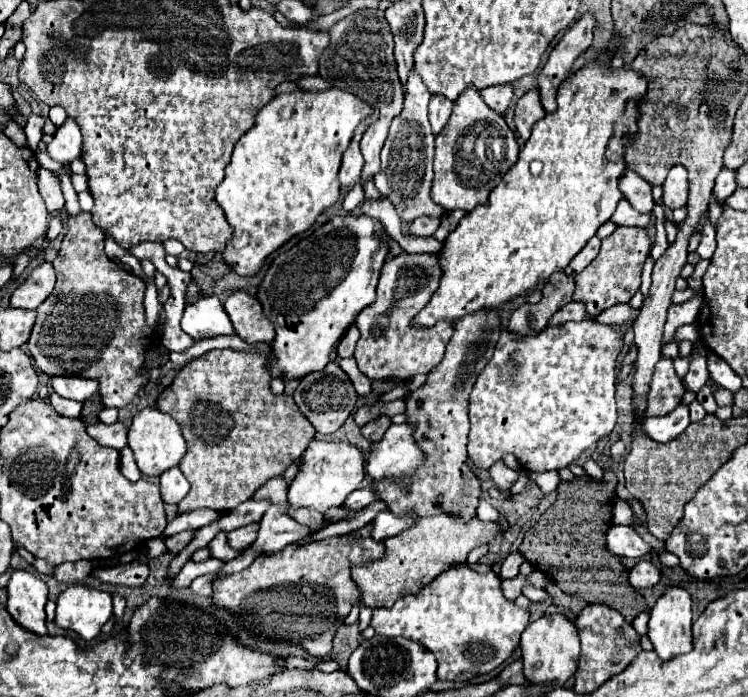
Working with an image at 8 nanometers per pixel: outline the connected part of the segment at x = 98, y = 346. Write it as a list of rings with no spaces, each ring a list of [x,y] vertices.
[[[80,212],[80,216],[76,218],[70,218],[68,220],[68,232],[62,240],[62,248],[58,252],[58,256],[54,258],[52,262],[54,270],[56,270],[56,276],[58,276],[58,282],[50,294],[50,298],[46,298],[46,302],[36,310],[38,312],[38,318],[36,318],[36,324],[34,324],[34,330],[32,330],[32,336],[28,340],[28,348],[30,348],[30,354],[34,356],[34,362],[36,362],[36,368],[40,368],[44,374],[48,376],[82,376],[82,378],[96,378],[100,382],[100,396],[102,396],[102,402],[106,406],[114,406],[114,408],[122,408],[126,406],[140,390],[142,384],[146,384],[148,380],[148,374],[140,374],[140,366],[144,362],[144,350],[148,344],[156,342],[156,332],[150,330],[144,322],[144,306],[142,306],[142,300],[144,300],[144,290],[146,286],[142,284],[142,278],[138,278],[136,274],[124,270],[120,264],[116,264],[114,260],[110,260],[104,252],[104,232],[100,226],[94,224],[92,220],[92,214],[88,212]]]

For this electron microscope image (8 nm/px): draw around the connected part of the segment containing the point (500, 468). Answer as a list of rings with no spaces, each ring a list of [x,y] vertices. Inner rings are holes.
[[[496,462],[488,472],[490,472],[494,484],[496,484],[500,490],[508,490],[508,488],[512,486],[512,482],[516,480],[516,476],[518,476],[518,472],[516,472],[516,470],[510,470],[504,462]]]

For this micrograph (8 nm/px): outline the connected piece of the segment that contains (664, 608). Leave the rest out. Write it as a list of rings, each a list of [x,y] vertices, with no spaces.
[[[666,586],[650,612],[648,638],[662,660],[692,650],[692,596],[680,586]]]

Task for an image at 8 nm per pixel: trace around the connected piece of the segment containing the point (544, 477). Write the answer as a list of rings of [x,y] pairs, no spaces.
[[[526,472],[526,474],[542,488],[544,494],[556,492],[560,488],[560,484],[562,484],[562,478],[560,478],[558,472],[546,472],[546,474],[530,474],[530,472]]]

